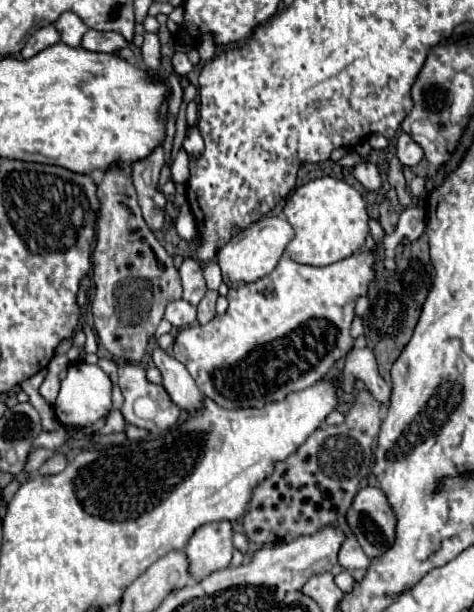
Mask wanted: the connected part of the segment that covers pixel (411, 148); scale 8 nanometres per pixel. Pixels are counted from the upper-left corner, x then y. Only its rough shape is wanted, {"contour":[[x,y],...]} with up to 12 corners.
{"contour":[[400,133],[396,153],[402,165],[418,165],[424,157],[422,147]]}

